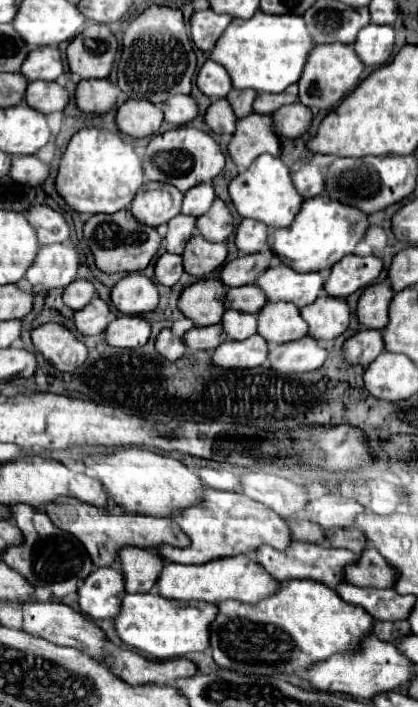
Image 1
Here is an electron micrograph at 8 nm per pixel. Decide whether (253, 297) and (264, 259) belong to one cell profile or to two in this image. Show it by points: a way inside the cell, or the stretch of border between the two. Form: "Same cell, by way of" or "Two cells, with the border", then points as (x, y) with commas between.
Two cells, with the border (230, 287), (246, 286), (255, 283)

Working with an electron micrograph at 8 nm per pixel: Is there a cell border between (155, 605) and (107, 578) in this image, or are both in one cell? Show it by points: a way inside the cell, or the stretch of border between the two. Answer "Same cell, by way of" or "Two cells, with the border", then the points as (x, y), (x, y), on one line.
Two cells, with the border (112, 619), (115, 618), (115, 616), (118, 616), (119, 610), (121, 609), (121, 602), (123, 596), (126, 593)

